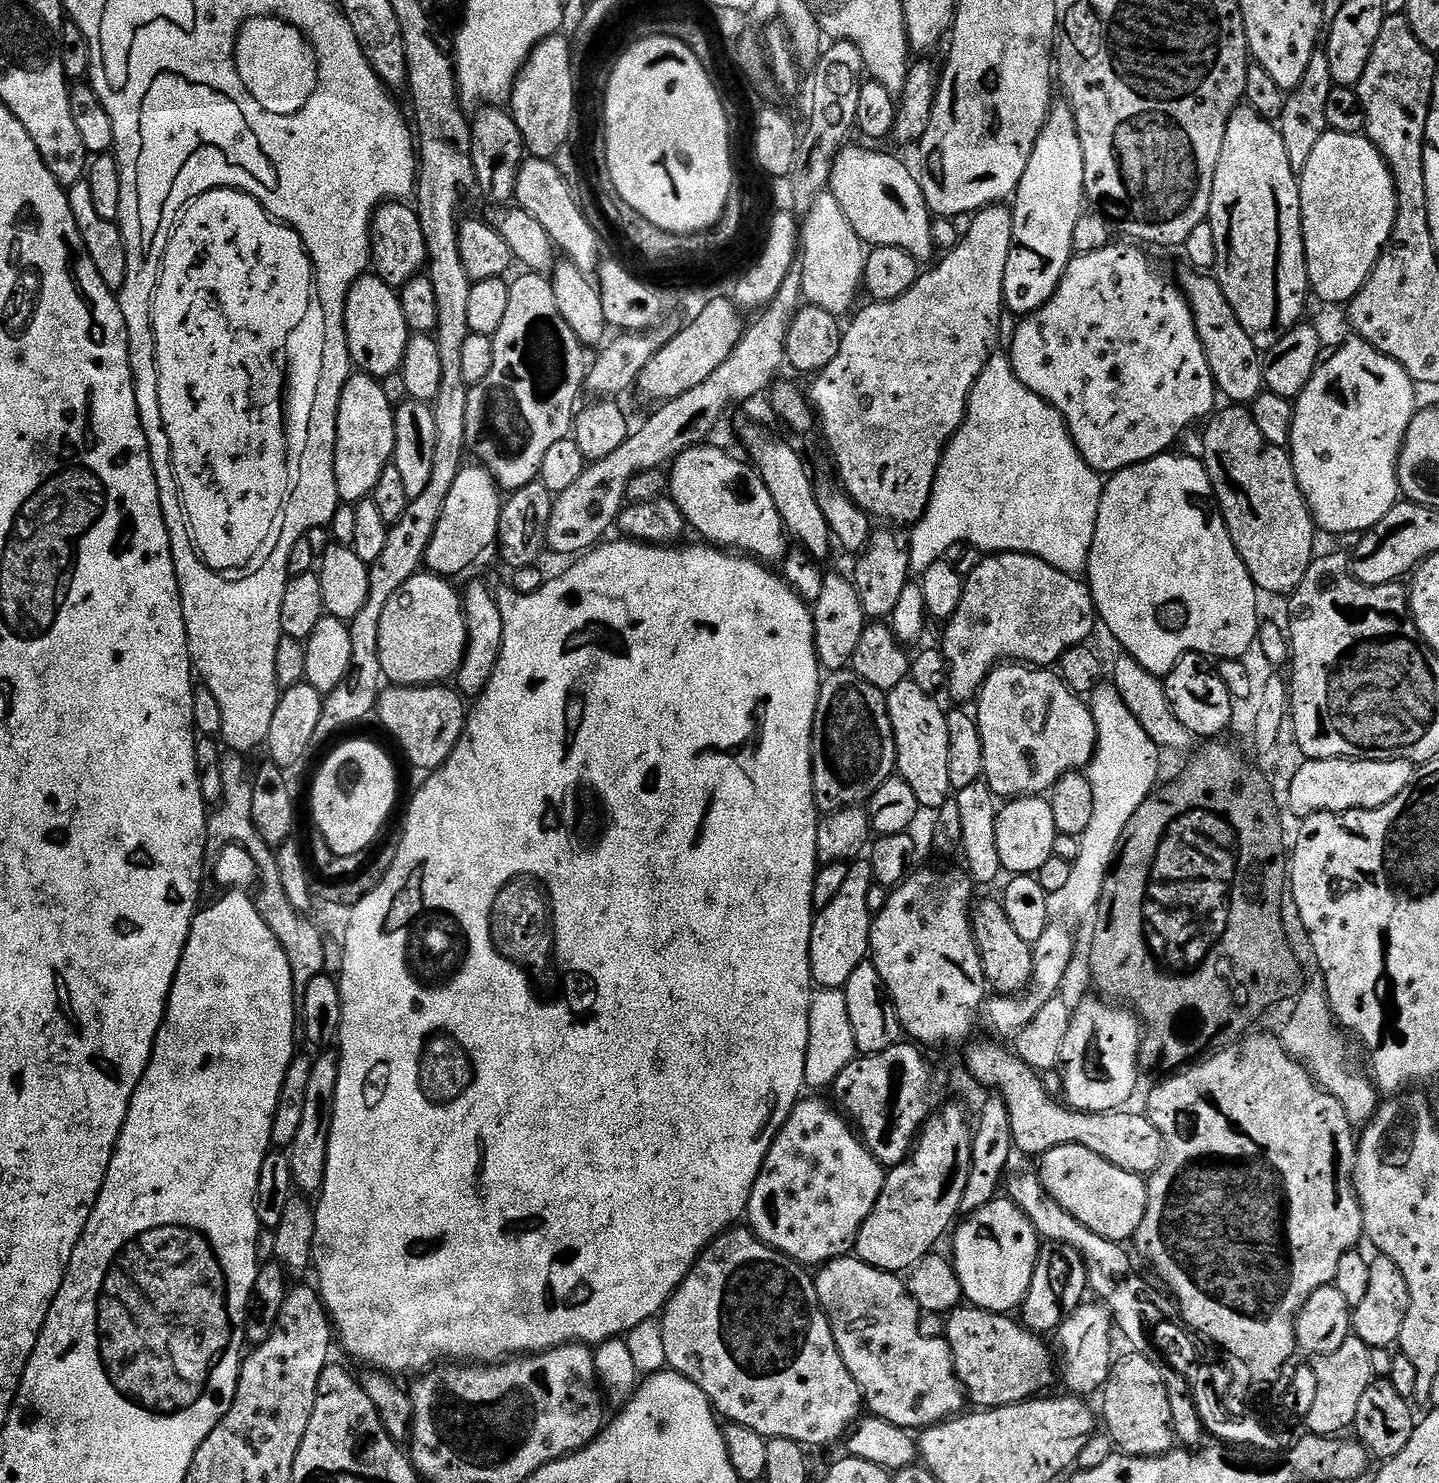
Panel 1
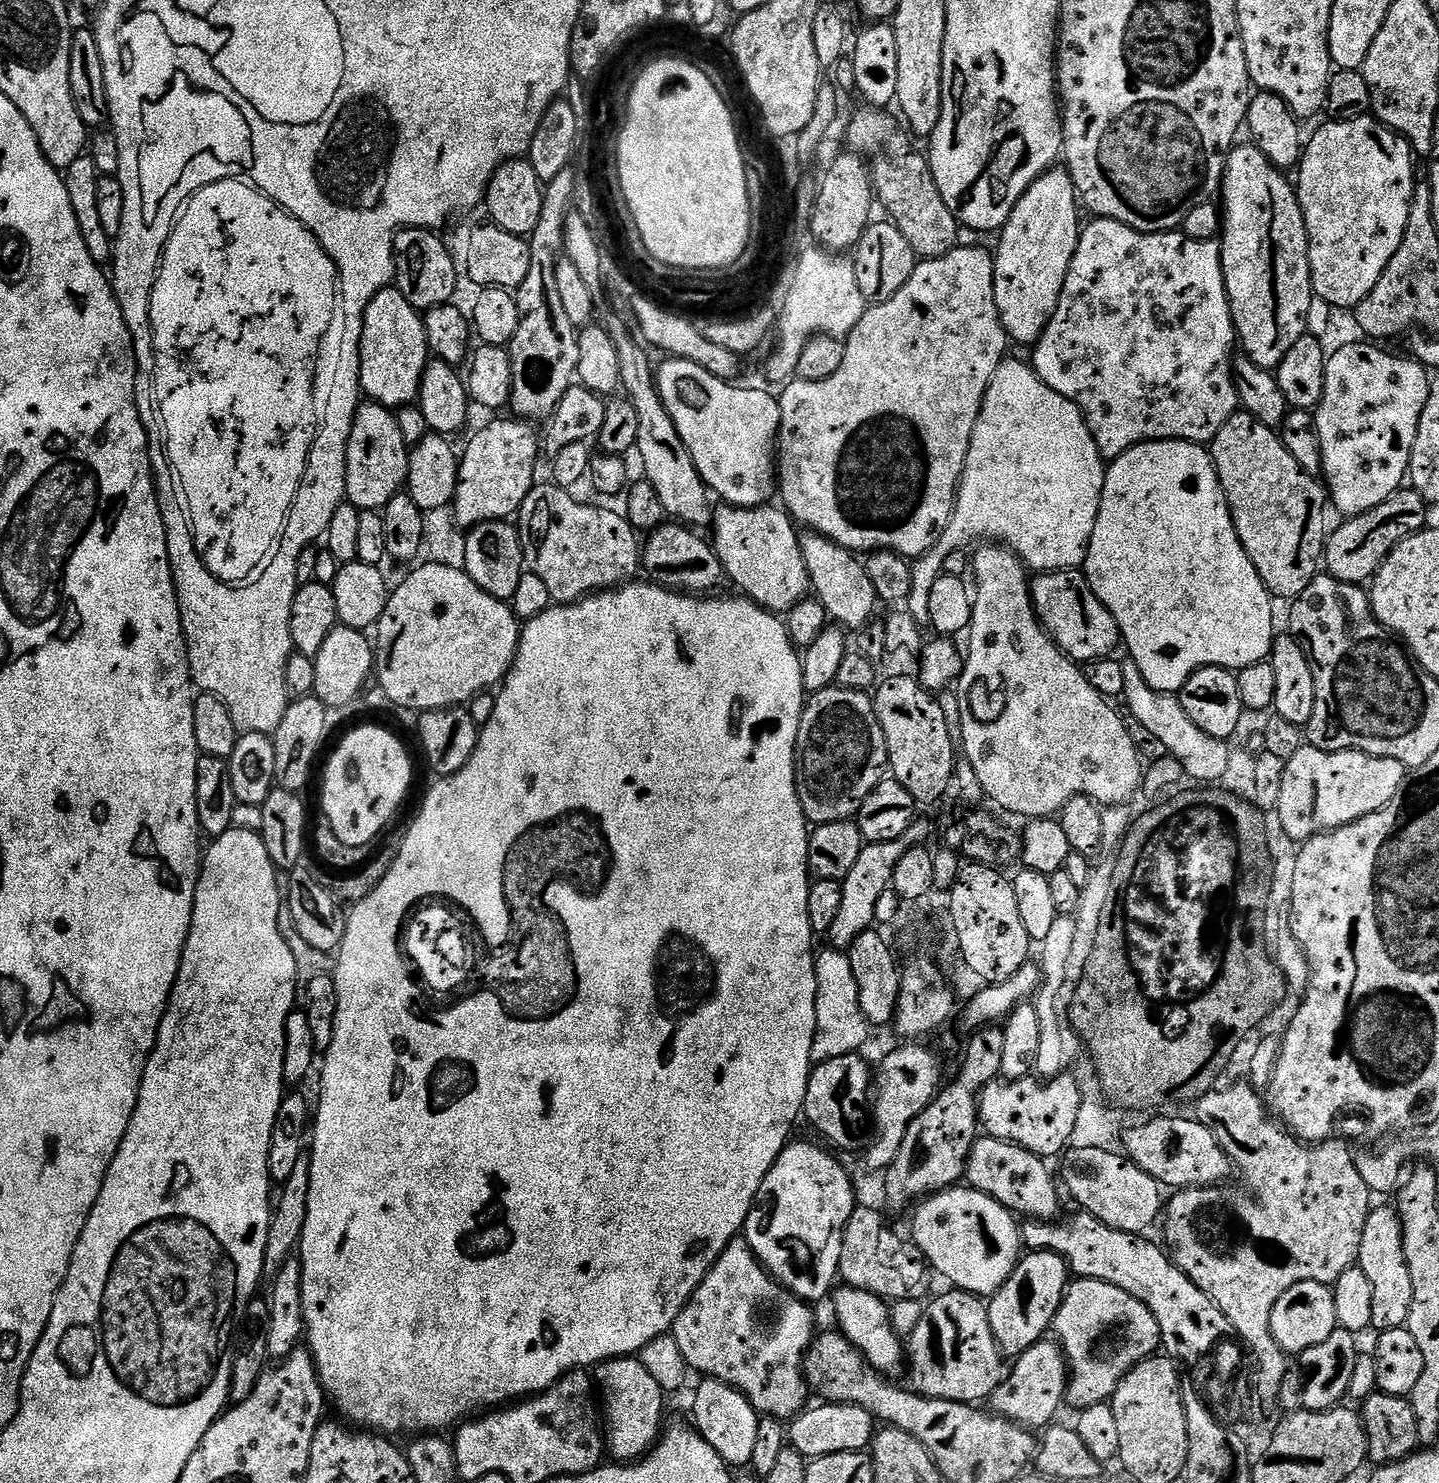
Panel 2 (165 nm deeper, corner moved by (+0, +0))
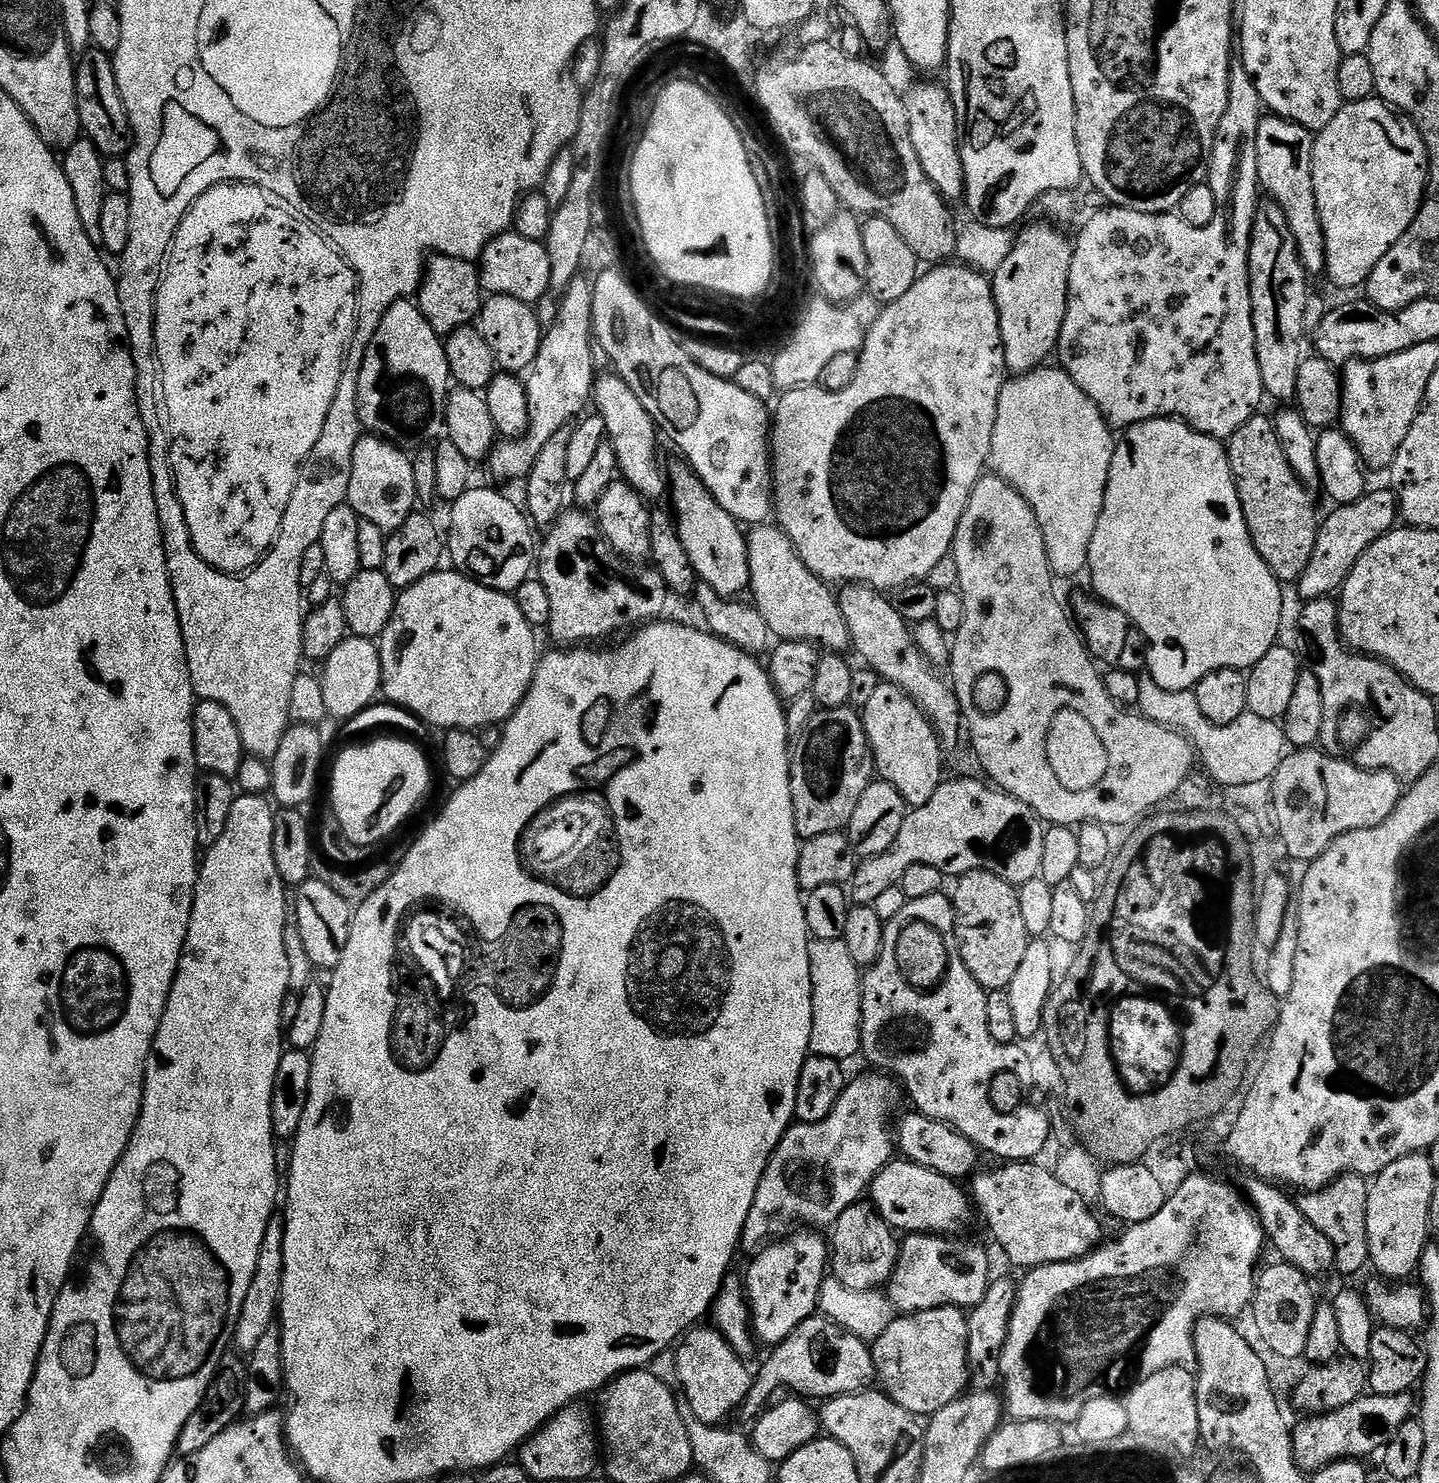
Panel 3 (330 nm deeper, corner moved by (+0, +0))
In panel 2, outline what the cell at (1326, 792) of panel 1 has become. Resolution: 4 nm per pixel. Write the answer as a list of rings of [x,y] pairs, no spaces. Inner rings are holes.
[[[1303,746],[1289,760],[1285,761],[1285,774],[1282,775],[1282,790],[1279,791],[1275,814],[1282,820],[1282,828],[1291,840],[1303,842],[1323,832],[1333,832],[1366,814],[1374,814],[1398,794],[1406,769],[1402,762],[1394,758],[1378,758],[1365,752],[1327,752],[1311,746]]]

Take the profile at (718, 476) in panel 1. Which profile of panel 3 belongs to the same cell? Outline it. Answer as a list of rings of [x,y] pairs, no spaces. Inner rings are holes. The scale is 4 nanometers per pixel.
[[[765,522],[753,527],[747,533],[746,539],[748,541],[748,562],[750,568],[750,582],[748,583],[750,600],[758,610],[758,614],[762,614],[769,633],[777,641],[805,640],[807,644],[817,645],[829,653],[843,653],[845,651],[843,648],[847,649],[850,641],[846,630],[846,620],[842,618],[842,610],[840,609],[837,593],[824,581],[819,580],[805,566],[802,558],[792,548],[792,543],[787,534],[780,527]]]

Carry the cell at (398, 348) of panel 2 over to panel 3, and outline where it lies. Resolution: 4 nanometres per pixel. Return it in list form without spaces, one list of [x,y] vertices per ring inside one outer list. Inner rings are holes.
[[[411,299],[399,300],[386,310],[374,338],[364,355],[362,370],[358,374],[358,414],[365,433],[381,436],[391,444],[405,450],[419,450],[445,435],[444,415],[452,371],[446,358],[444,340],[426,322],[419,307]]]

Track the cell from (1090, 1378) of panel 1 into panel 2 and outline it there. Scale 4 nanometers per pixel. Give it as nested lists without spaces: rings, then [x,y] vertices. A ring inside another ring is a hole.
[[[1055,1339],[1039,1340],[1030,1350],[1015,1357],[1013,1366],[990,1398],[995,1415],[1011,1420],[1025,1430],[1043,1430],[1053,1423],[1056,1411],[1066,1404],[1068,1394],[1068,1359]]]

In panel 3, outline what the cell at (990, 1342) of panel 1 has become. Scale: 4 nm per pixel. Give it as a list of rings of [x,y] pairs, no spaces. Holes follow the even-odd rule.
[[[935,1308],[897,1315],[871,1345],[872,1361],[883,1391],[898,1406],[917,1418],[931,1418],[942,1406],[965,1395],[968,1379],[968,1316],[959,1308]]]

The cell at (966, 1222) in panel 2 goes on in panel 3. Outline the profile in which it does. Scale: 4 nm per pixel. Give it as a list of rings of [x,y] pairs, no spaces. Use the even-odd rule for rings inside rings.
[[[903,1158],[893,1159],[891,1164],[887,1164],[883,1170],[874,1178],[870,1189],[871,1207],[875,1209],[885,1222],[900,1234],[956,1234],[959,1228],[964,1228],[968,1224],[968,1208],[970,1200],[959,1183],[926,1166],[918,1166],[914,1162]]]

